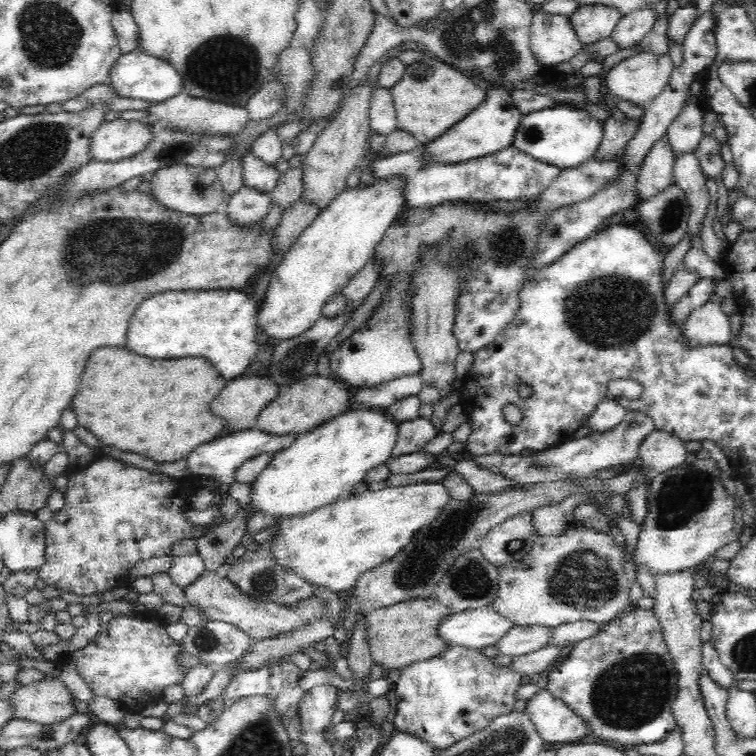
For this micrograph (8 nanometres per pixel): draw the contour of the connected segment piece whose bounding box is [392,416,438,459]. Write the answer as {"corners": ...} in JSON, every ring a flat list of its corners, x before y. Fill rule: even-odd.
{"corners":[[420,416,416,420,399,423,392,458,396,459,420,451,437,434,438,431,430,419]]}

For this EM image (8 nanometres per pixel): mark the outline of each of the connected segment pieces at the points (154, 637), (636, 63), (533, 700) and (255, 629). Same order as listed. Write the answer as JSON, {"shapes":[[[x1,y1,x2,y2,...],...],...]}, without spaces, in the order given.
{"shapes":[[[114,615,106,624,102,624,96,637,80,650,75,650,65,656,65,661,71,660,76,666,76,672,84,679,90,687,93,696,102,696,118,701,124,706,126,711,136,713,142,711,162,697,164,690,173,684,182,684,185,677,178,664,176,664,176,654,182,652,183,646,176,646,164,626,156,624,156,620,136,620,129,616]],[[642,51,613,66,606,74,604,86,612,98,619,98,644,107,662,92,672,71,673,63,668,54,652,54]],[[547,687,539,689,527,700,524,711,532,717,547,747,556,742,570,745,580,742,583,736,593,734,588,721,578,716,563,700,554,698]],[[204,572,183,590,183,598,187,604,198,611,202,611,208,621,228,622,237,626,252,640,266,640,286,632,292,632,304,624,314,622,320,616,329,616,324,600,314,596,308,603,301,603,298,607,284,607,272,601,258,600,256,597,246,596,237,585,228,580,222,572]]]}

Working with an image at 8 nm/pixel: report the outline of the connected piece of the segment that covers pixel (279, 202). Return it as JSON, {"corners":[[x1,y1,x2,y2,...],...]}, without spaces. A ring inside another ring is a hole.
{"corners":[[304,155,293,161,284,174,280,174,277,186,270,193,272,204,280,208,288,208,301,198,303,191,303,176,301,162,305,159]]}

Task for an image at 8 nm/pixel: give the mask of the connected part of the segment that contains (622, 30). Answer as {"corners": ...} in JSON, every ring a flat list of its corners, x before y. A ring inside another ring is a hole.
{"corners":[[646,4,623,16,609,37,622,50,638,46,641,40,652,30,656,19,654,4]]}

